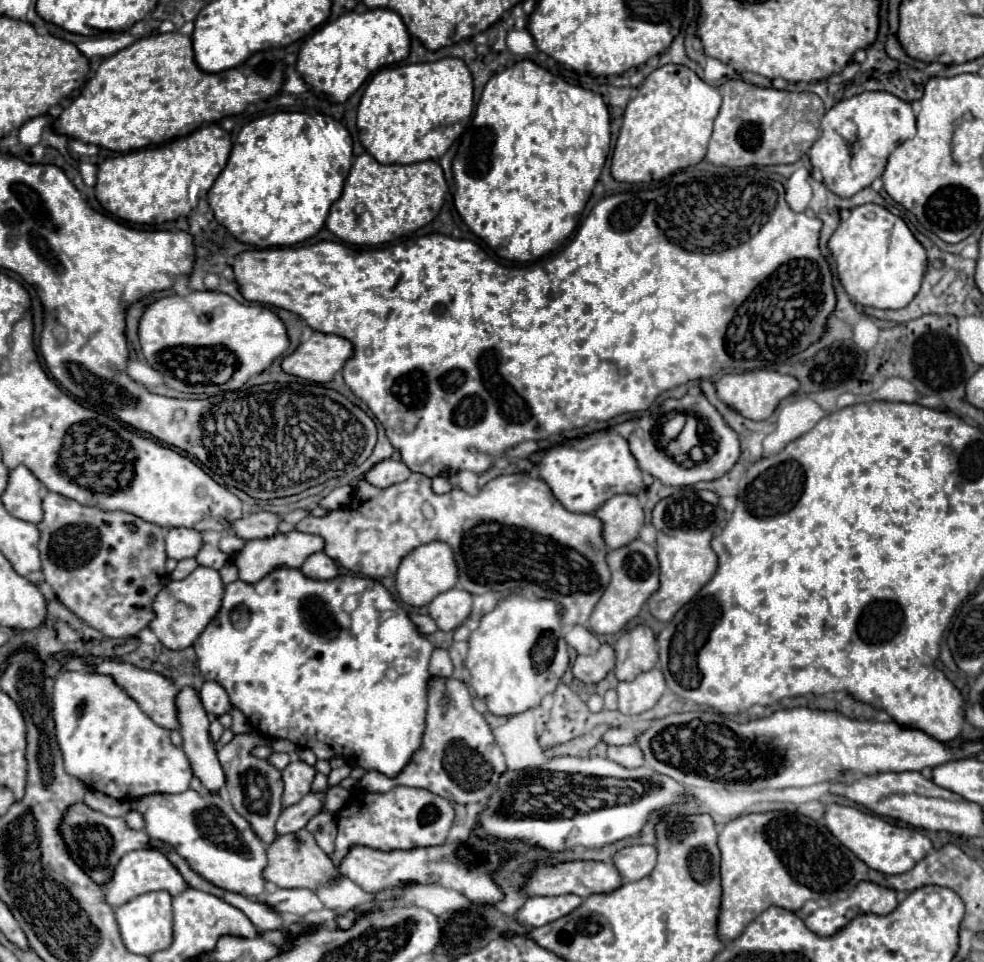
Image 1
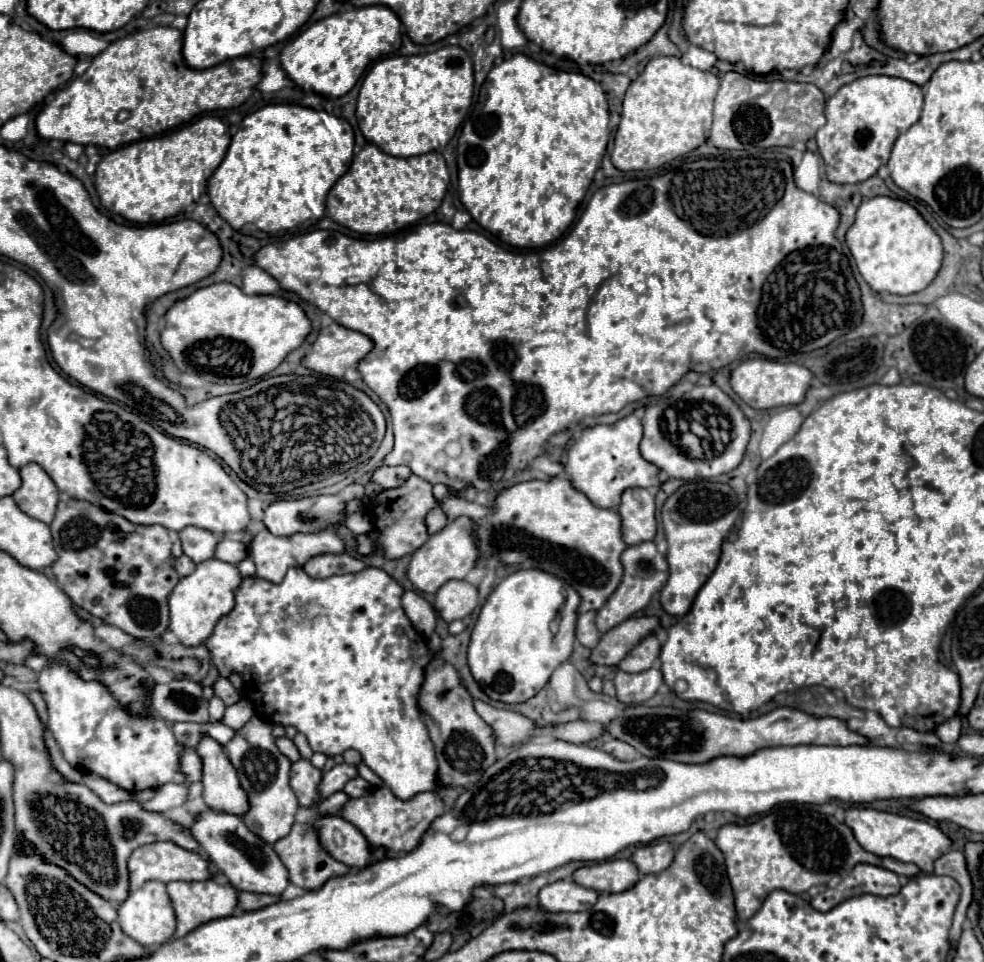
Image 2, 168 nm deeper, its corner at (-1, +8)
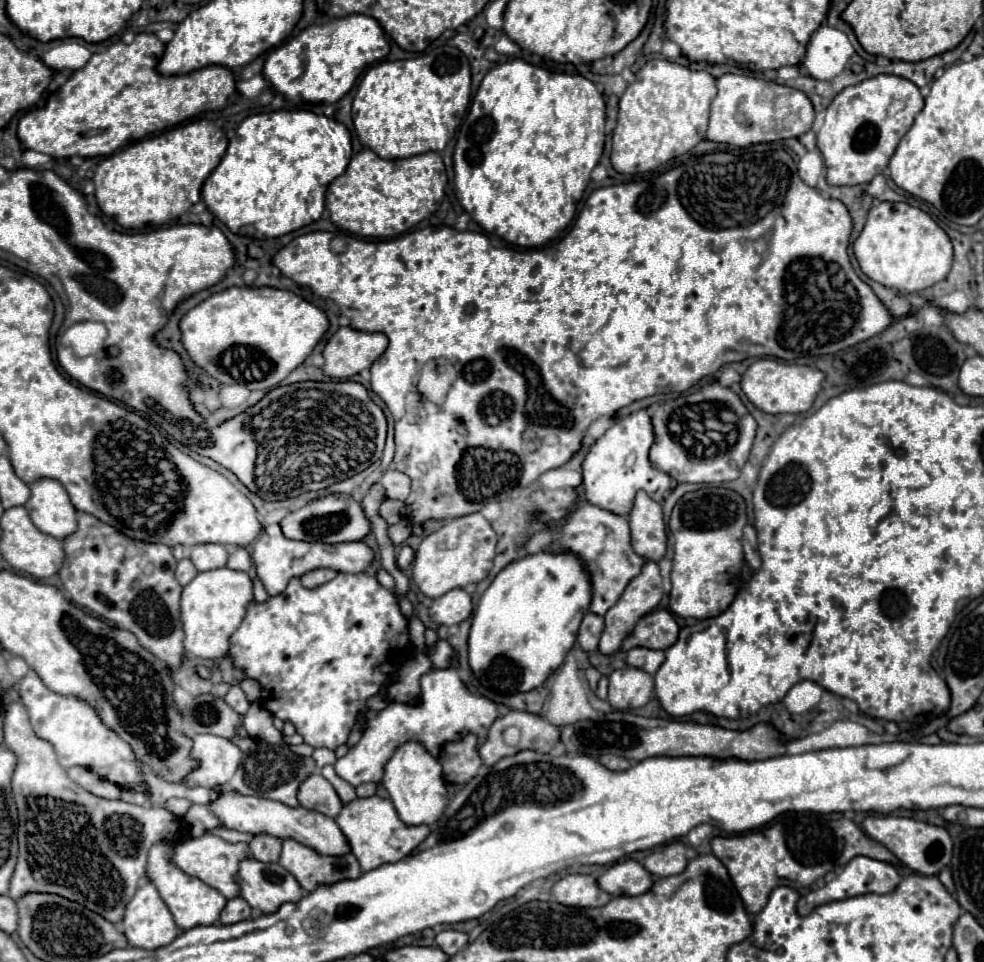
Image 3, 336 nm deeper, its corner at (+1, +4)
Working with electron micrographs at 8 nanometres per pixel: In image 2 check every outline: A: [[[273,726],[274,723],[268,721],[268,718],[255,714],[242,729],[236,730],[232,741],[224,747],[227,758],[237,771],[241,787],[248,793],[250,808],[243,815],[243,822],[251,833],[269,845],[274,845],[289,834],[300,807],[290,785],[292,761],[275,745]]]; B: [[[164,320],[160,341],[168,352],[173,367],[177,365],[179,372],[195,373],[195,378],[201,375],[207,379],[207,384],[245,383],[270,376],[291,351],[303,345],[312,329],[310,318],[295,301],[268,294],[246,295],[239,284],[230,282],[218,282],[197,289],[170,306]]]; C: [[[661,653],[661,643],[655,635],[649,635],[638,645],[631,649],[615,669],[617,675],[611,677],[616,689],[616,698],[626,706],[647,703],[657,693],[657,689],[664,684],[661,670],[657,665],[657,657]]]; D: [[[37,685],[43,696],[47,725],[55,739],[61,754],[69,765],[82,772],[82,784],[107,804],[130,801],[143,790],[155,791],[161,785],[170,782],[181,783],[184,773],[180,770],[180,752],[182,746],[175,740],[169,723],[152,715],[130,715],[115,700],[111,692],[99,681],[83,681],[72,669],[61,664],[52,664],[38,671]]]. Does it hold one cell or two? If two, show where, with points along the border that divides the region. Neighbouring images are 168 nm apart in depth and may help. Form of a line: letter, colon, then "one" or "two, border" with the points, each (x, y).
A: one
B: one
C: two, border (655, 666), (638, 672), (616, 669)
D: two, border (83, 773), (85, 771), (94, 772), (134, 795)

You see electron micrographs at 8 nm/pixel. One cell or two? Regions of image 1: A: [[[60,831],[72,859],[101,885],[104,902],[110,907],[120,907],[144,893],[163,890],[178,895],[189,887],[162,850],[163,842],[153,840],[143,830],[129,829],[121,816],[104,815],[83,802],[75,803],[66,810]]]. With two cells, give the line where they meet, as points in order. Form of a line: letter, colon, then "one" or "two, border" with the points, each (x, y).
A: two, border (161, 849), (145, 847), (127, 851), (114, 865), (110, 876), (101, 886)

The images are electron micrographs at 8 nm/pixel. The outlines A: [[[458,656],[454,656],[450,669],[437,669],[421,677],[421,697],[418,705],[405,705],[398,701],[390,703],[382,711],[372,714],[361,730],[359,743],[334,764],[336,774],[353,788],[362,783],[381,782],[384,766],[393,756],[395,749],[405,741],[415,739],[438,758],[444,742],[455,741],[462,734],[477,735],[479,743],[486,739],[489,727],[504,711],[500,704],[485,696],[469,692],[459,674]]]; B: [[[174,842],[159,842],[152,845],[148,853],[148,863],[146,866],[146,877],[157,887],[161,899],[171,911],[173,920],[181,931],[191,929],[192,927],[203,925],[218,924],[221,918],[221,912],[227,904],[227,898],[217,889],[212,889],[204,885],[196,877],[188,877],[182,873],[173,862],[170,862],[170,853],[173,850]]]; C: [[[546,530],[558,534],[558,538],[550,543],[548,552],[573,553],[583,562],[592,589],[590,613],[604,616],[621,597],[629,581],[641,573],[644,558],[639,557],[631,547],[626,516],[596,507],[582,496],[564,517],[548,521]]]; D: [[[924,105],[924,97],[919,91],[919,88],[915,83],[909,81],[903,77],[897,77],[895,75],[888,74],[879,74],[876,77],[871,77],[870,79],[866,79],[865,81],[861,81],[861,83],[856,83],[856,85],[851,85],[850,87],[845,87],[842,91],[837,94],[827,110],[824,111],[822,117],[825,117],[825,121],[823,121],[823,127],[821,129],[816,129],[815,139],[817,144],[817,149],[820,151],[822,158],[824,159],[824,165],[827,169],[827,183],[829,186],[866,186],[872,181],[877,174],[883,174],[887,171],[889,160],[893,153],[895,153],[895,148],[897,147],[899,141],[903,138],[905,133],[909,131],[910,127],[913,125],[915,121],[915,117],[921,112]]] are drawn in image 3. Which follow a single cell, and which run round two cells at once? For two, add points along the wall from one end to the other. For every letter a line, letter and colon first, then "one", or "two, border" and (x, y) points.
A: one
B: one
C: one
D: one

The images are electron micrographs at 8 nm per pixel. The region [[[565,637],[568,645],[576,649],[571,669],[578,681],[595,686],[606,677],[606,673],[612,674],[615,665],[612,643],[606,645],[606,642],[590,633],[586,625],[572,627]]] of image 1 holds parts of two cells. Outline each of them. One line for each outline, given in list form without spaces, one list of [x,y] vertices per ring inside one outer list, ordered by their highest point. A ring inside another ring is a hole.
[[[576,625],[566,633],[566,641],[570,647],[574,647],[574,655],[596,654],[596,650],[601,647],[602,639],[597,638],[594,633],[588,631],[587,626]]]
[[[602,642],[601,647],[596,650],[596,654],[574,655],[572,659],[573,676],[582,683],[589,683],[595,686],[595,683],[602,681],[608,675],[612,674],[615,665],[614,648],[612,643]]]

